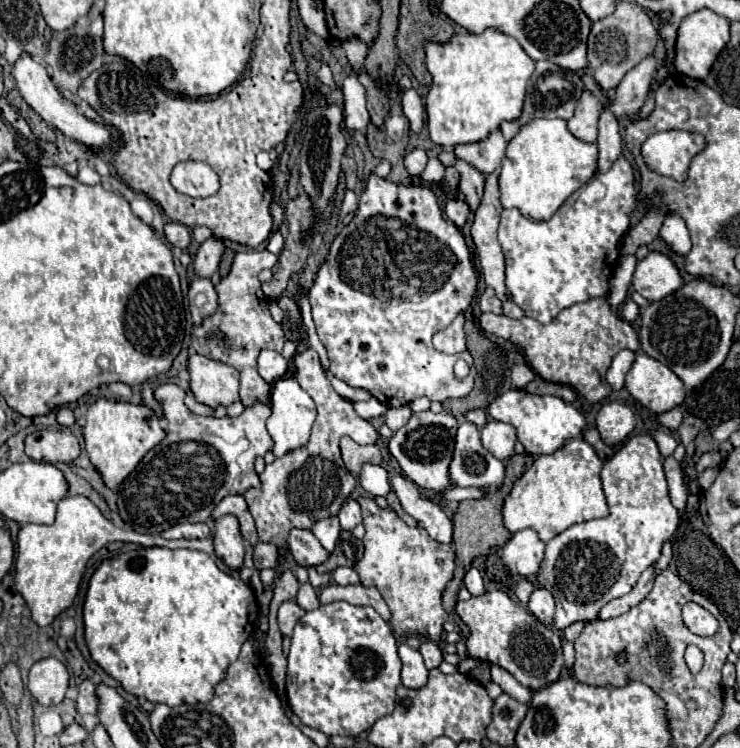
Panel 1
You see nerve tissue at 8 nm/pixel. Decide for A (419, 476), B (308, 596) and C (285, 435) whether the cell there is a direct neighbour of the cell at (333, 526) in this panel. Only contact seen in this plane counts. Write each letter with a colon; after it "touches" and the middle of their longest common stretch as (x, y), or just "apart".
A: apart
B: apart
C: apart

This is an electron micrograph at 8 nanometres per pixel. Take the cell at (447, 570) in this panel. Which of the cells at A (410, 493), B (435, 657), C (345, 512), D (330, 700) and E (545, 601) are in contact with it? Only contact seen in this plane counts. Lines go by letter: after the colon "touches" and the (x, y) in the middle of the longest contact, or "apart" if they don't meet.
A: touches (431, 536)
B: touches (431, 640)
C: touches (360, 509)
D: touches (393, 631)
E: apart

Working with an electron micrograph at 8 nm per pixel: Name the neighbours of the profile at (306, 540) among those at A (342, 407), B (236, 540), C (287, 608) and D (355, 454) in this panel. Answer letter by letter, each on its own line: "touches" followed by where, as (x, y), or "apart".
A: touches (298, 528)
B: apart
C: apart
D: apart

